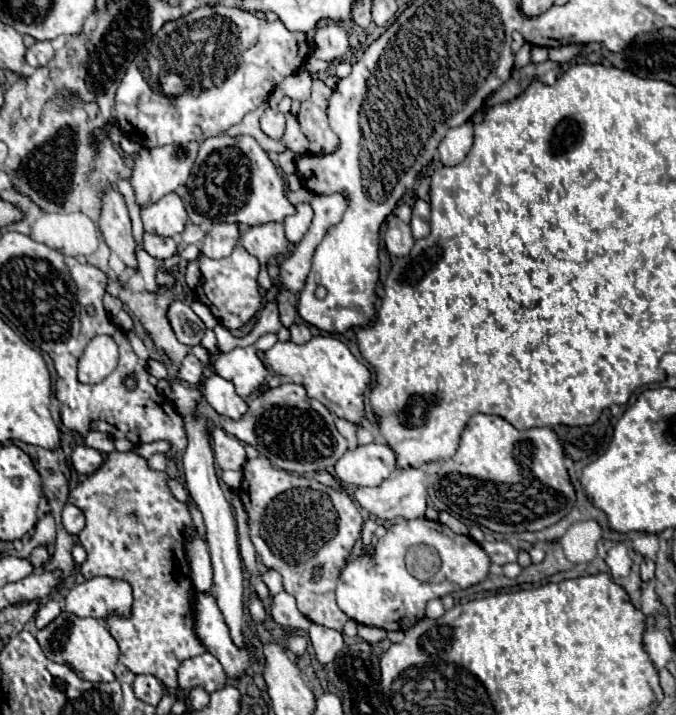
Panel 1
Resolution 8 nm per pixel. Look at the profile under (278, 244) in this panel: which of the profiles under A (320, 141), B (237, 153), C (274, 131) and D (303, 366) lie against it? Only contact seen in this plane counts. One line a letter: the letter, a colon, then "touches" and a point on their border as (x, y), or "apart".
A: apart
B: touches (265, 222)
C: apart
D: apart

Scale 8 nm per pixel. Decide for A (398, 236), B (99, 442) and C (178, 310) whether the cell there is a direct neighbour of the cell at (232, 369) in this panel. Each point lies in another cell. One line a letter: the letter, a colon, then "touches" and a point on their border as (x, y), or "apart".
A: apart
B: apart
C: touches (202, 337)

